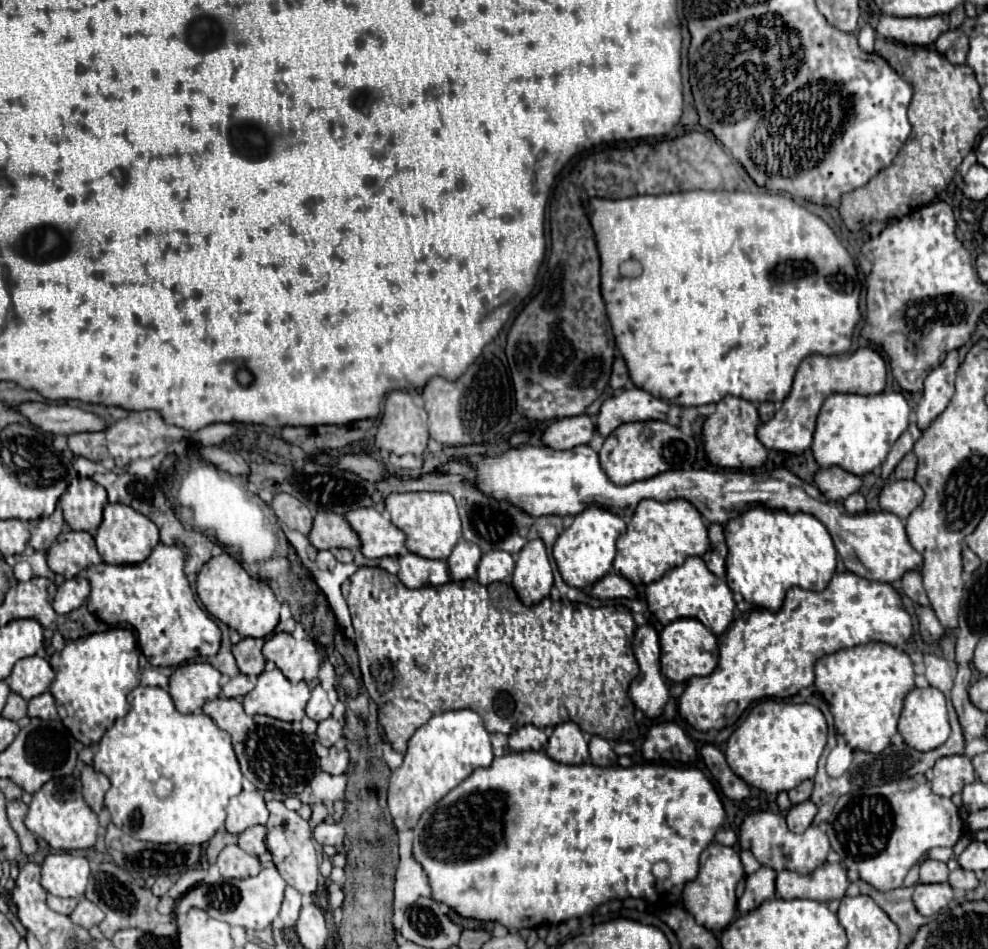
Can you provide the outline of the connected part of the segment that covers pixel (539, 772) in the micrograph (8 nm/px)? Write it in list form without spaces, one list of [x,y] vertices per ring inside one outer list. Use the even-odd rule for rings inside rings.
[[[508,751],[502,757],[496,757],[490,767],[476,769],[468,779],[464,779],[458,787],[454,787],[442,801],[424,811],[420,821],[414,827],[414,859],[422,865],[428,875],[432,899],[438,903],[446,903],[458,915],[478,921],[502,923],[508,931],[520,931],[524,927],[538,927],[542,923],[558,925],[562,921],[584,917],[592,913],[606,901],[612,899],[648,899],[656,901],[658,895],[674,895],[680,897],[682,889],[688,881],[694,881],[698,875],[698,859],[700,853],[714,839],[716,829],[724,823],[726,813],[720,803],[720,797],[714,785],[706,779],[706,775],[692,767],[674,767],[674,765],[634,765],[634,767],[596,767],[592,763],[582,765],[564,765],[550,759],[542,751]],[[658,861],[666,861],[670,865],[670,877],[666,881],[656,881],[652,875],[652,865]]]

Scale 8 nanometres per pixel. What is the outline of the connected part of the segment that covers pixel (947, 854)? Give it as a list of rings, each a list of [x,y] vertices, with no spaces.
[[[934,847],[926,853],[926,859],[938,859],[938,861],[948,861],[952,859],[952,849],[950,847]]]

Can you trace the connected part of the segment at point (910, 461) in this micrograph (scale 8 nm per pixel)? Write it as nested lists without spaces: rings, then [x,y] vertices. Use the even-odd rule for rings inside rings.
[[[908,453],[896,467],[894,471],[894,477],[896,479],[914,479],[914,473],[916,473],[916,455],[914,453]]]

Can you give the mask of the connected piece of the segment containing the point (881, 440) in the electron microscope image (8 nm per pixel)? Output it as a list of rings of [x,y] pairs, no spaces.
[[[878,393],[878,395],[830,395],[818,415],[818,425],[812,441],[812,453],[820,467],[842,467],[852,475],[866,475],[880,467],[896,443],[896,439],[908,429],[910,405],[902,393]]]

